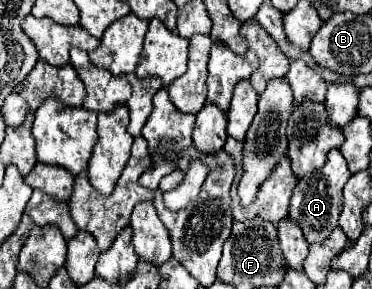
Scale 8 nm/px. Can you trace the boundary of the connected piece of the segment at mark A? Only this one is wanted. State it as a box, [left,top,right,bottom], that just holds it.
[290,150,350,244]

